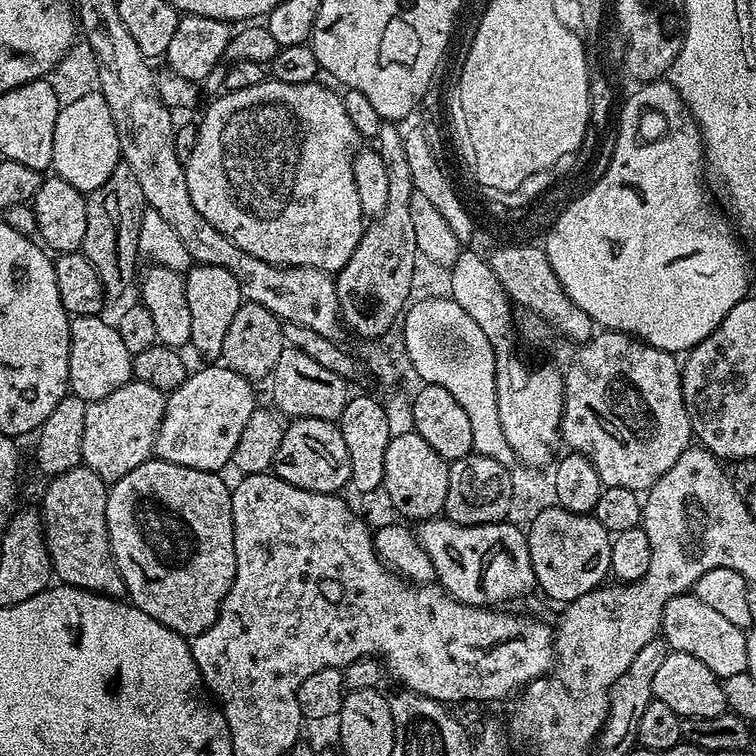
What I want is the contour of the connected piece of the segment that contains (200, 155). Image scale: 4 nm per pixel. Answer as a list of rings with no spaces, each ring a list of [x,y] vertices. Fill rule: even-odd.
[[[265,78],[258,86],[233,92],[225,91],[213,100],[216,101],[205,110],[204,117],[198,120],[196,130],[198,142],[194,142],[194,154],[190,154],[190,158],[184,161],[186,190],[190,190],[190,202],[194,202],[194,210],[198,210],[198,214],[202,214],[202,218],[206,218],[206,222],[210,222],[214,230],[226,234],[230,242],[246,250],[246,254],[254,254],[254,258],[262,258],[262,262],[282,264],[286,268],[320,268],[329,274],[339,272],[342,266],[346,266],[346,262],[350,262],[350,254],[354,254],[366,227],[364,211],[358,202],[358,186],[354,186],[352,169],[352,158],[361,147],[362,137],[350,120],[346,107],[343,106],[341,93],[323,88],[320,82],[287,84]]]

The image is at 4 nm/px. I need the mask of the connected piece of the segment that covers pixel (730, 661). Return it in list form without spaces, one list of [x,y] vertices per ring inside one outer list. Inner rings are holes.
[[[695,594],[675,596],[666,602],[666,610],[662,610],[659,635],[668,643],[671,651],[698,658],[698,662],[702,662],[702,666],[710,666],[710,670],[721,681],[748,670],[745,629],[730,622],[728,615],[720,611],[719,607],[706,606],[706,602],[702,602],[702,598]]]

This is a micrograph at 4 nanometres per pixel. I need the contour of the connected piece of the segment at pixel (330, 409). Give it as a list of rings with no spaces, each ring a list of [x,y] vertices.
[[[287,346],[274,366],[270,377],[271,384],[271,403],[277,413],[288,418],[318,418],[336,422],[339,421],[342,410],[346,410],[346,402],[350,399],[349,381],[326,370],[326,366],[314,362],[310,354],[302,354],[302,350]]]

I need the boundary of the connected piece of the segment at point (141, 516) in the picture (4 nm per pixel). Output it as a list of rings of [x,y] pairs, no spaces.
[[[150,458],[142,462],[142,466],[134,466],[126,478],[118,478],[109,487],[106,498],[108,541],[124,579],[127,599],[138,610],[185,638],[202,634],[211,626],[234,582],[232,488],[222,477],[220,472],[194,470],[190,466]]]

